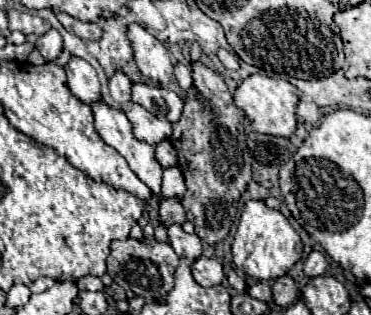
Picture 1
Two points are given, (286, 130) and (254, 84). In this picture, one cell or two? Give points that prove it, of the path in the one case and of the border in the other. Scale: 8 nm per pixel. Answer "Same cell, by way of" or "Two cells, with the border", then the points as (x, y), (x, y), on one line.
Same cell, by way of (284, 128), (276, 106)

